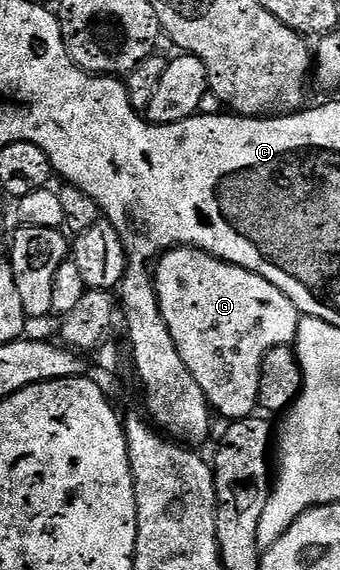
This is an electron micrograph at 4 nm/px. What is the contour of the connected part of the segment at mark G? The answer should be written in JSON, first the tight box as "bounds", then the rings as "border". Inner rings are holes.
{"bounds":[152,246,300,422],"border":[[[175,246],[161,253],[157,264],[158,269],[153,269],[152,275],[162,317],[180,350],[180,358],[184,358],[184,366],[188,366],[200,390],[204,390],[211,409],[217,415],[219,412],[227,416],[230,422],[255,415],[259,407],[260,374],[266,351],[273,347],[285,348],[298,339],[300,313],[297,306],[262,276],[226,264],[223,260],[215,260],[196,248]]]}

